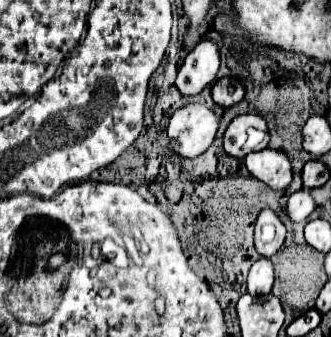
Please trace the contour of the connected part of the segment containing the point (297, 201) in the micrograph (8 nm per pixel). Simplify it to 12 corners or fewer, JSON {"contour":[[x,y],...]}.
{"contour":[[303,189],[291,193],[287,217],[293,223],[307,221],[315,203]]}

